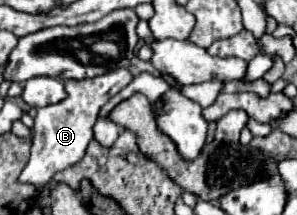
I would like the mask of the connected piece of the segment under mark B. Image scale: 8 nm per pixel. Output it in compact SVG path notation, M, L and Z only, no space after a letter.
M116 69L102 77L86 79L86 81L66 81L66 93L68 97L56 105L46 105L38 109L38 115L34 119L34 137L32 137L32 153L30 161L20 173L20 183L32 183L36 187L52 181L56 171L62 171L74 163L78 163L88 143L92 141L92 125L98 117L98 111L112 95L122 91L132 81L132 75L128 69Z

